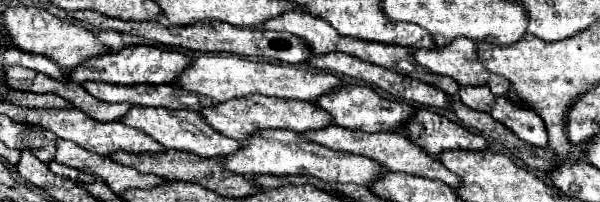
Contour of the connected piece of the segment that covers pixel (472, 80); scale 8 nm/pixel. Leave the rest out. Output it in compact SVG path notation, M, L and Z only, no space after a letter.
M457 38L445 48L411 52L425 70L451 76L459 82L459 86L489 86L495 96L507 96L507 92L511 92L511 84L505 78L487 72L479 64L477 44L473 40Z

